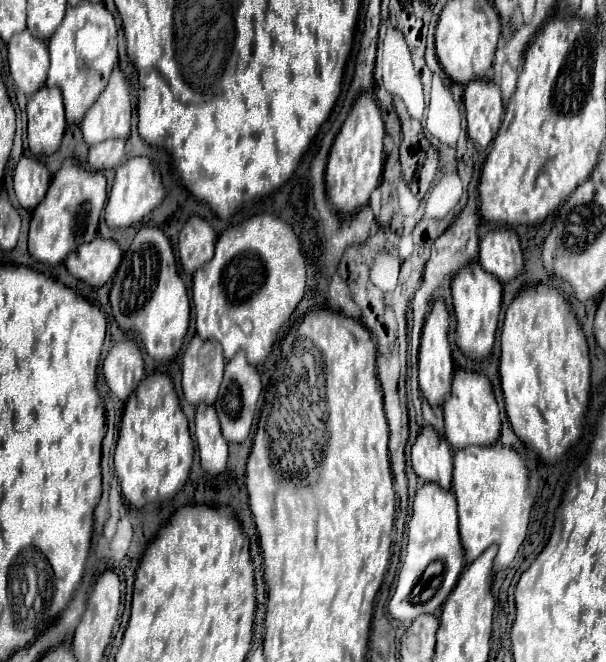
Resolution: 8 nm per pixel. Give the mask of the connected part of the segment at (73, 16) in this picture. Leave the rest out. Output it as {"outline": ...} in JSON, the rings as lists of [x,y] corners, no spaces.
{"outline":[[[82,2],[76,8],[68,8],[64,24],[56,30],[56,36],[48,42],[50,50],[50,70],[46,86],[58,86],[64,94],[66,122],[68,126],[80,124],[88,108],[98,100],[108,84],[112,70],[118,64],[118,32],[112,12],[102,4]]]}

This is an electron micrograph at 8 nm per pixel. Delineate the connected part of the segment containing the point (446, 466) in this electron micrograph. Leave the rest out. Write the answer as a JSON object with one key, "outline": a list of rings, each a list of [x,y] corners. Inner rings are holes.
{"outline":[[[424,426],[412,446],[412,468],[424,482],[436,482],[442,490],[450,490],[452,450],[432,426]]]}

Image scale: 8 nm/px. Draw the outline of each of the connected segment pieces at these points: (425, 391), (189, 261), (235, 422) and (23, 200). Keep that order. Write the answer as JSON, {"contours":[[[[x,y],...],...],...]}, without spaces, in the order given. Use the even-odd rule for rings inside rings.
{"contours":[[[[442,300],[434,302],[430,316],[426,318],[424,330],[422,330],[422,342],[420,342],[420,356],[418,356],[418,382],[420,382],[420,392],[426,398],[430,406],[440,406],[444,400],[450,396],[452,388],[452,374],[454,374],[454,360],[452,360],[452,350],[448,344],[448,312]]],[[[192,216],[186,226],[180,232],[180,266],[186,274],[194,274],[200,266],[212,260],[214,256],[214,244],[216,244],[216,234],[212,226],[198,218]]],[[[238,352],[228,364],[226,364],[226,372],[224,372],[224,380],[220,386],[220,396],[216,400],[216,412],[222,424],[222,434],[228,442],[244,442],[250,434],[252,428],[252,420],[254,420],[254,412],[256,412],[256,404],[262,392],[262,380],[258,370],[248,364],[246,360],[246,352]]],[[[22,156],[14,170],[14,192],[22,208],[34,210],[46,196],[50,186],[50,172],[36,158]]]]}

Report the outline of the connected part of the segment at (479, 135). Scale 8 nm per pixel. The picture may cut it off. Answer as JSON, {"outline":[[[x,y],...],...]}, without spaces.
{"outline":[[[472,80],[464,90],[464,106],[468,116],[468,138],[486,150],[500,128],[504,112],[498,84]]]}

